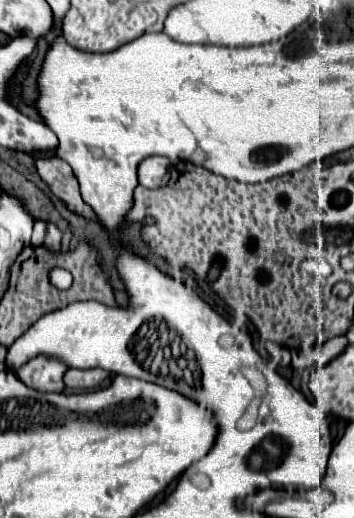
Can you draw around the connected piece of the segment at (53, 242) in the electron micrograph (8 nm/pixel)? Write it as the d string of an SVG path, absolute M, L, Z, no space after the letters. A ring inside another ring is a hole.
M47 224L47 232L45 232L45 242L43 242L43 246L47 246L49 250L61 250L61 238L63 238L63 234L61 234L61 230L59 230L59 226L55 226L55 224Z

